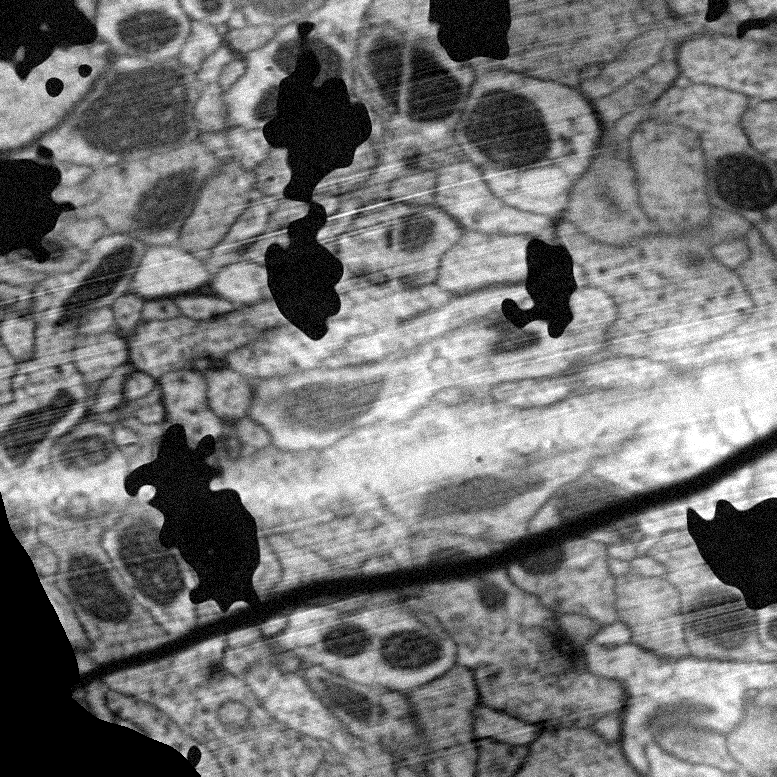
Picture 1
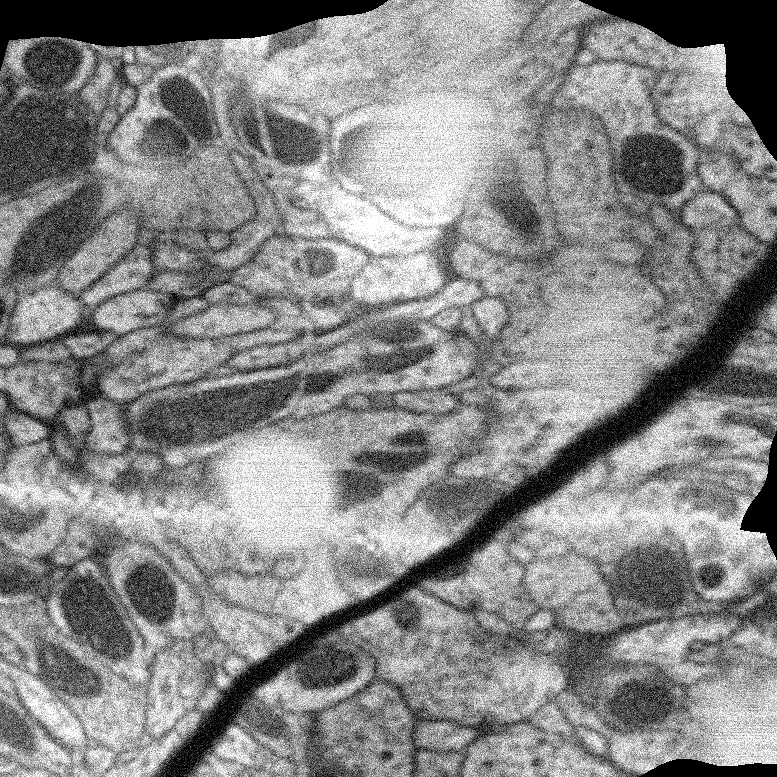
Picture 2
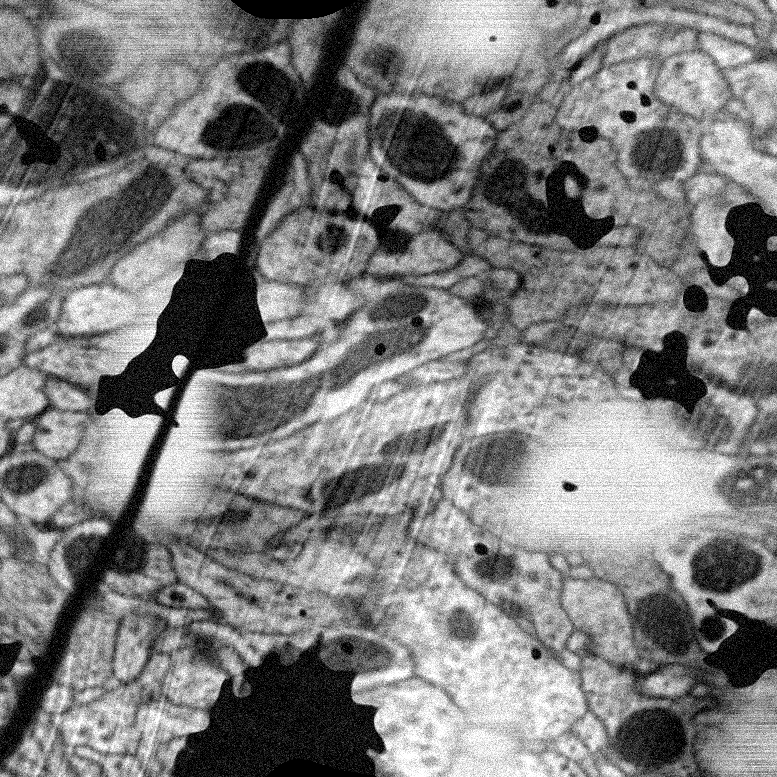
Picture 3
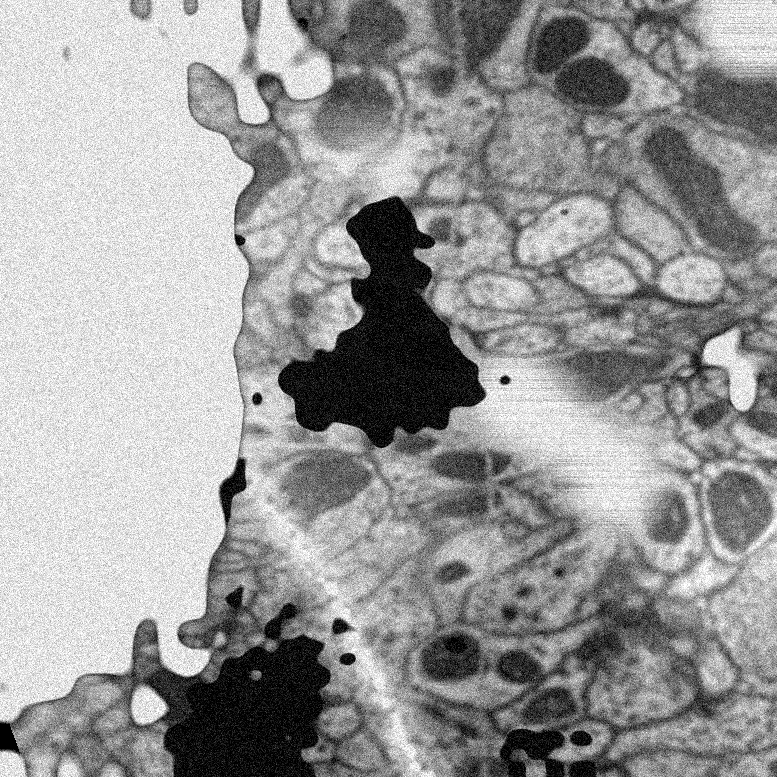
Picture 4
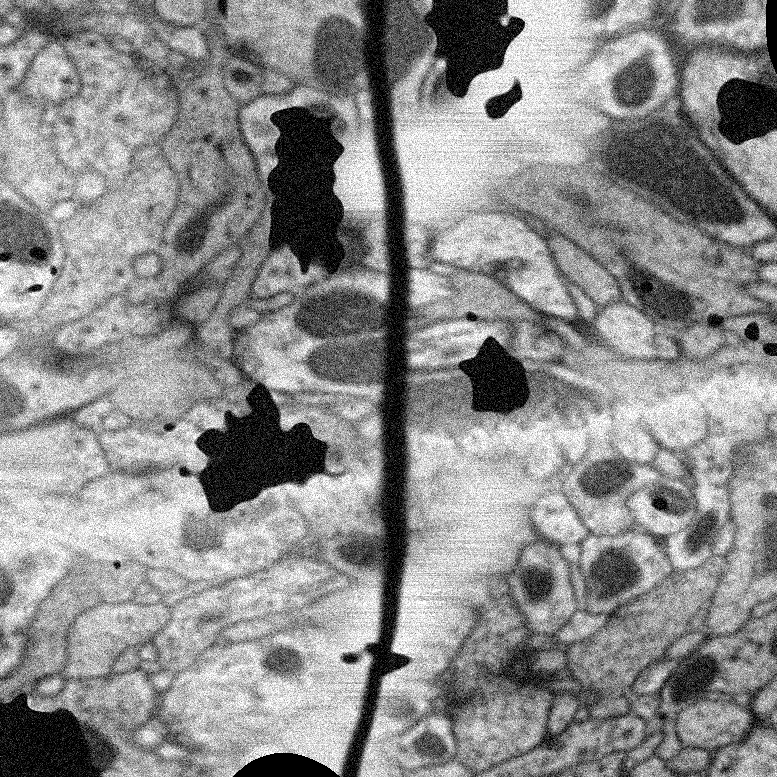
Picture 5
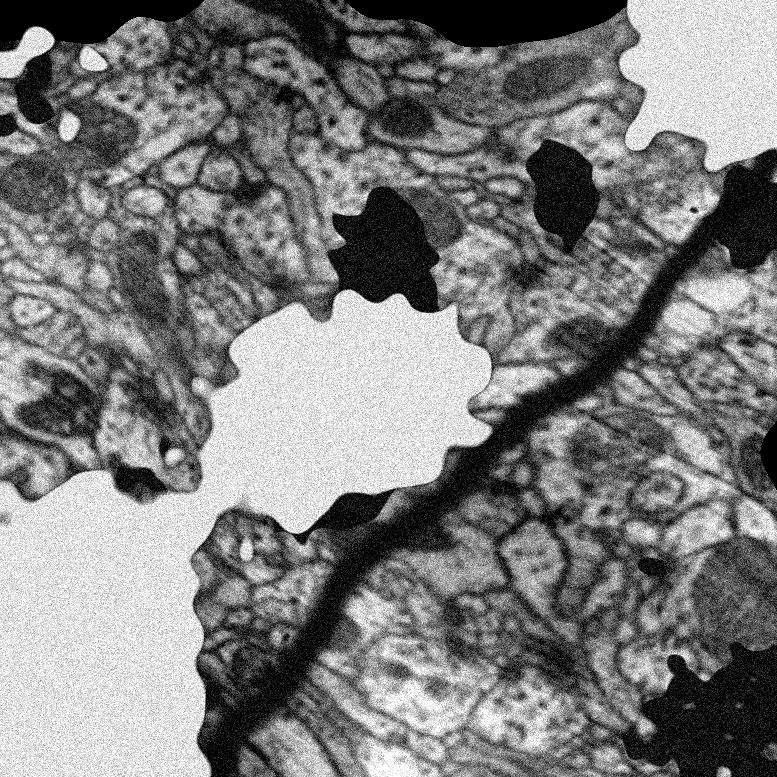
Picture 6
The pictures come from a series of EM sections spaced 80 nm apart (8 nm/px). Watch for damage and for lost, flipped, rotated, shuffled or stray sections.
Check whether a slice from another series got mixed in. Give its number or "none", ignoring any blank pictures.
6

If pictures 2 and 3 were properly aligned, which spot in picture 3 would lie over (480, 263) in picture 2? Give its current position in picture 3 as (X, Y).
(491, 242)

